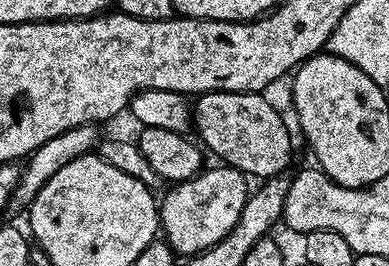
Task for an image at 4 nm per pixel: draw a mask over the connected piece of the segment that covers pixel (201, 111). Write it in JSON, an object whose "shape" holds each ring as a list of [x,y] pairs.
{"shape":[[[261,93],[201,94],[192,105],[192,125],[198,131],[197,138],[209,152],[218,155],[225,166],[245,176],[267,179],[288,171],[292,161],[292,131]]]}

